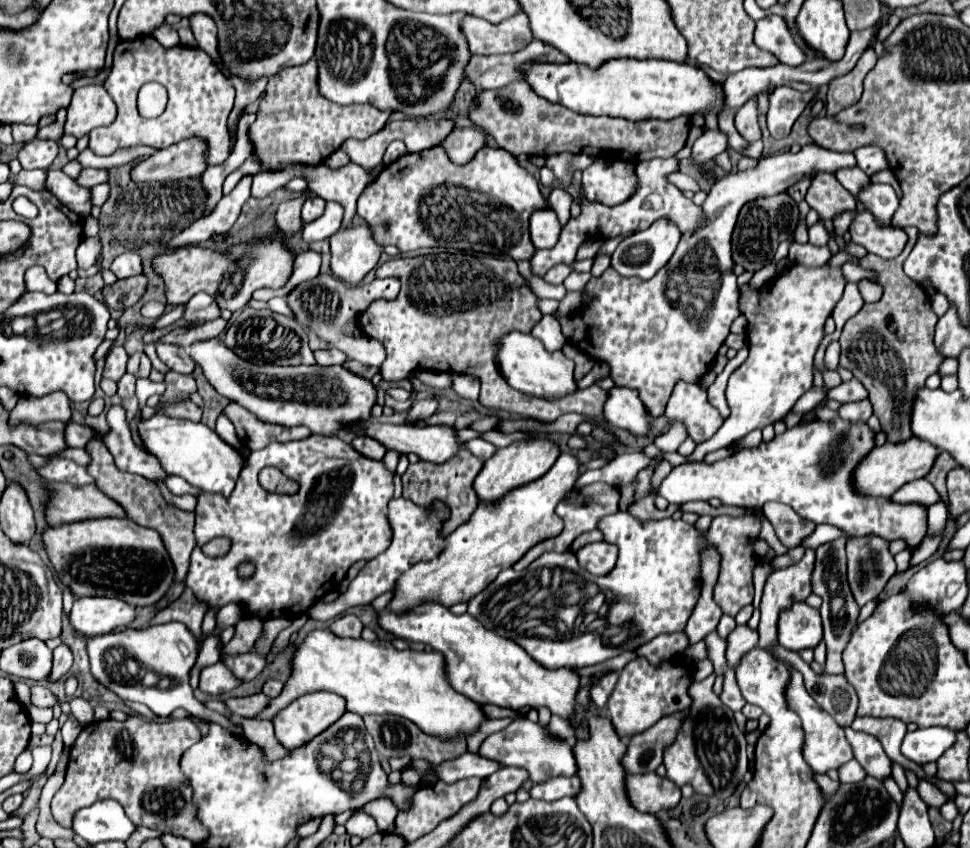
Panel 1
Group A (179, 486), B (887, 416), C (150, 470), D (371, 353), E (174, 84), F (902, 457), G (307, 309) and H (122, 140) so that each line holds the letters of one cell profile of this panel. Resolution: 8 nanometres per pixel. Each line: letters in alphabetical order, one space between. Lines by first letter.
A
B
C
D G
E H
F

